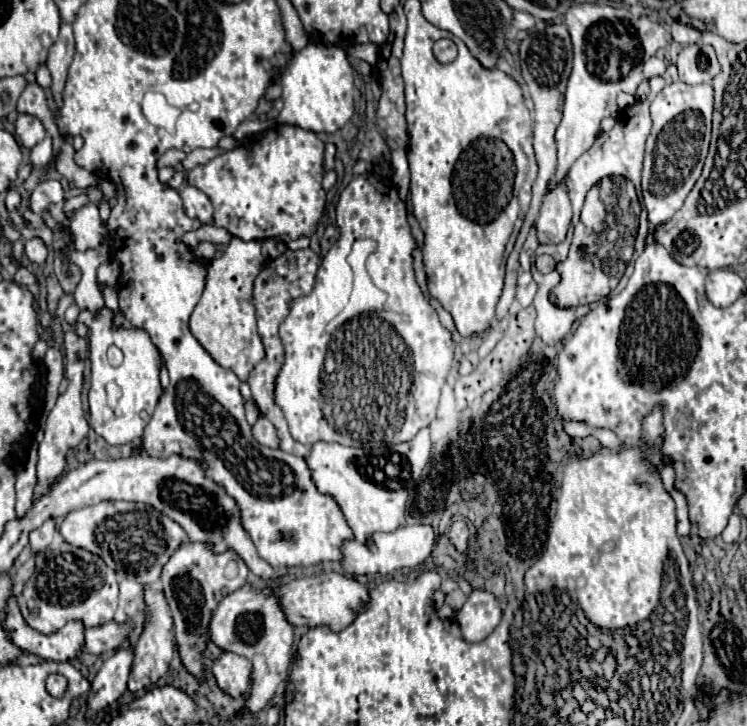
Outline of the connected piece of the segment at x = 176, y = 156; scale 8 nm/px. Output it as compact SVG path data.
M167 150L167 152L159 158L157 166L159 166L159 168L161 168L161 166L175 166L175 164L181 162L185 156L187 156L187 154L185 154L183 150Z

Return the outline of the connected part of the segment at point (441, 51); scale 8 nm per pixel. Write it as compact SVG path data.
M444 38L435 42L433 53L439 62L446 64L455 60L458 49L452 40Z

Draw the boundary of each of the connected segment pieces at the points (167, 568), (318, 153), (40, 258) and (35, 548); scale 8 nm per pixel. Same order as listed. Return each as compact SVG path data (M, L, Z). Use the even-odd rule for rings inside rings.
M189 540L183 542L169 558L169 562L163 566L161 582L163 582L163 594L173 612L175 640L179 644L183 664L197 678L203 676L205 660L201 656L205 646L209 644L207 624L211 620L211 612L215 610L215 604L219 604L223 596L247 584L247 574L249 568L239 558L239 554L235 554L233 550L215 554L211 542L189 542Z
M277 124L251 136L247 146L239 146L237 150L213 158L205 166L193 168L187 174L187 182L211 198L215 208L215 226L229 230L241 240L277 238L281 242L289 242L299 236L313 236L317 232L317 222L325 212L325 190L321 188L321 178L325 174L323 150L325 146L315 132L291 124Z
M31 238L25 242L25 254L33 264L43 264L47 258L47 248L39 238Z
M47 520L41 528L37 528L37 530L31 532L29 540L31 540L31 552L33 552L33 556L43 554L49 548L49 544L53 540L53 534L55 534L55 522L53 520Z

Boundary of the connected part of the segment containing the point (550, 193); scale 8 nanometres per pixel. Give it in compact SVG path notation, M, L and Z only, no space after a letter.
M563 184L549 186L543 196L541 212L535 224L539 242L559 244L565 238L569 224L571 224L571 202L567 196L567 188Z

